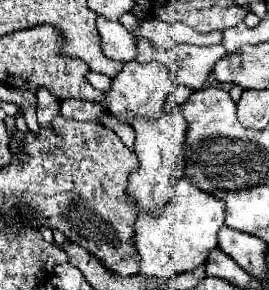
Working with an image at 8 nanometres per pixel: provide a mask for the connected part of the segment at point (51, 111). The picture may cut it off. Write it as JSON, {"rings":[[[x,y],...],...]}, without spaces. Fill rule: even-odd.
{"rings":[[[47,89],[37,91],[37,107],[39,107],[39,111],[37,111],[39,125],[51,125],[51,121],[59,115],[57,99]]]}

